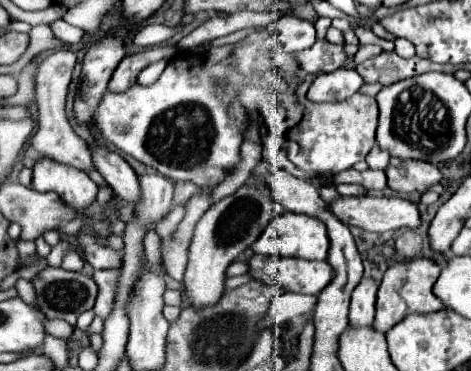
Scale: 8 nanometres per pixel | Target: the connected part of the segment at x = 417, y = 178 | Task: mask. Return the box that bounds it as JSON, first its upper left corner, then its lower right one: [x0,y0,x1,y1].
[388,160,442,194]

